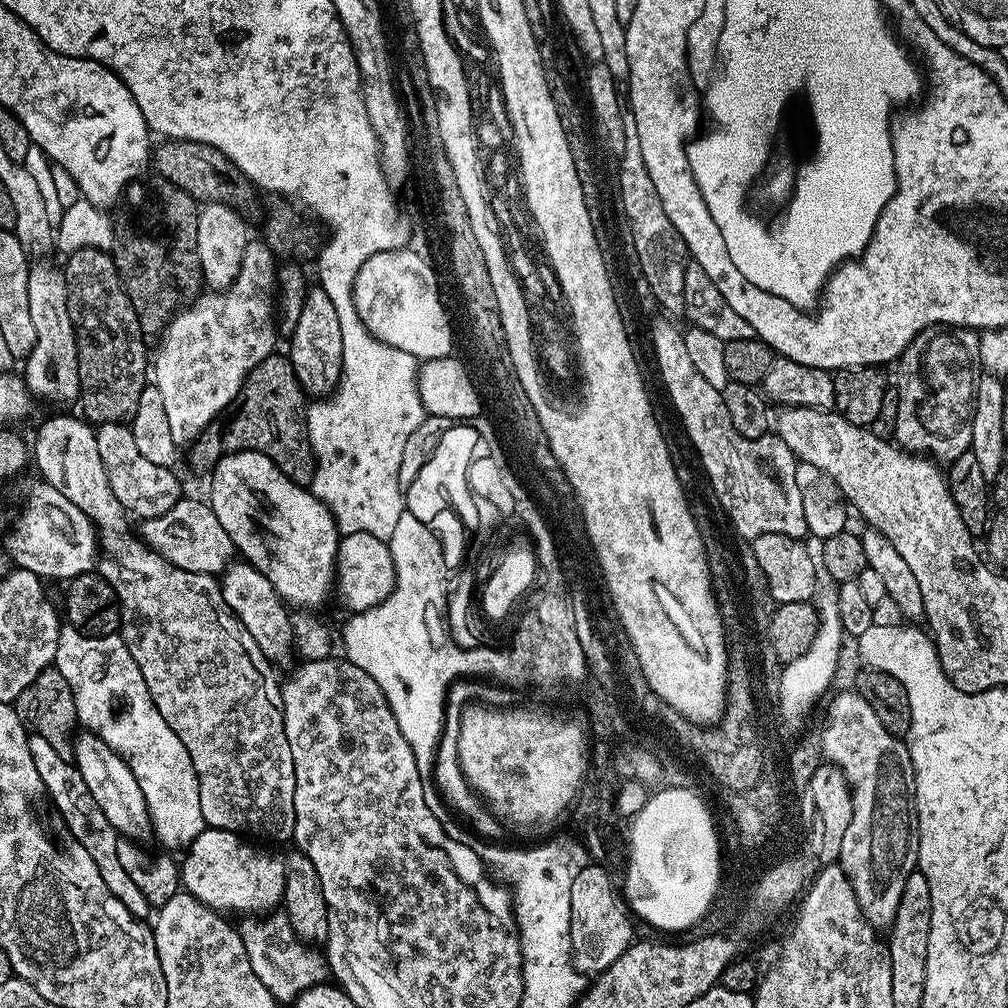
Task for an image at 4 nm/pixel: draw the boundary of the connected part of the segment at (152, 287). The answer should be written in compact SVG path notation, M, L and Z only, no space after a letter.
M149 175L149 180L137 178L124 189L122 205L124 209L117 214L112 224L112 246L110 253L127 297L138 316L139 328L146 338L159 337L165 325L180 308L190 304L203 291L204 278L198 258L198 201L186 190L178 190L174 182L163 180L160 176Z

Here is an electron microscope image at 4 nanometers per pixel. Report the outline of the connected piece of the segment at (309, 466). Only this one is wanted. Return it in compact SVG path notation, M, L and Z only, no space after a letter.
M273 354L267 356L254 370L248 372L240 388L236 412L248 425L244 428L245 449L261 452L270 457L295 484L311 485L312 476L316 473L316 457L308 441L308 414L306 411L306 393L294 374L294 366L287 355Z

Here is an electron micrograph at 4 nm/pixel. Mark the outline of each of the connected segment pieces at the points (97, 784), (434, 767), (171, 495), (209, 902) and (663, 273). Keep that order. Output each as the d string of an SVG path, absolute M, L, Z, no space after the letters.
M84 730L80 737L75 737L74 745L76 768L82 774L86 786L90 786L94 802L102 806L102 814L110 818L110 826L114 826L121 837L133 842L143 841L143 836L152 832L152 819L148 817L146 798L123 755L112 751L107 739L100 737L99 740L96 734L88 730Z
M458 678L448 688L448 696L445 701L444 724L438 727L436 740L434 745L432 745L431 765L428 767L429 779L433 783L431 787L433 793L440 796L441 800L448 802L449 807L459 817L462 817L474 832L476 830L477 832L475 833L481 839L498 842L504 838L502 836L504 831L506 831L505 825L493 815L487 804L473 793L472 788L461 772L460 751L462 746L458 742L458 730L461 724L461 714L466 705L473 699L469 683L471 683L469 679Z
M127 423L102 424L95 429L98 458L102 458L104 473L114 498L125 513L133 512L141 521L153 520L158 514L166 514L170 506L182 499L180 480L173 469L150 462L134 443L134 434Z
M205 827L205 830L202 834L198 834L198 838L194 838L194 842L189 844L186 851L183 853L184 864L179 865L180 869L180 878L182 881L183 891L189 892L191 896L196 899L200 904L204 904L206 907L211 908L213 912L217 914L229 914L228 912L260 912L256 914L268 914L273 911L272 908L281 903L284 898L284 883L286 882L286 870L288 865L286 863L285 857L283 855L279 856L276 852L271 852L268 848L259 848L259 843L253 842L251 839L245 838L241 833L238 832L227 832L221 828L210 828Z
M625 111L622 118L624 153L618 156L620 162L620 185L622 186L622 206L626 206L626 218L630 218L630 230L634 234L634 250L638 250L638 262L642 262L642 274L646 274L646 282L650 282L652 299L661 309L664 308L673 317L684 316L684 291L686 290L686 266L690 262L686 242L682 242L682 234L674 230L670 218L666 218L666 210L662 210L662 198L658 198L658 189L654 186L650 174L646 170L646 162L642 162L642 146L638 146L638 126L634 126L634 114Z

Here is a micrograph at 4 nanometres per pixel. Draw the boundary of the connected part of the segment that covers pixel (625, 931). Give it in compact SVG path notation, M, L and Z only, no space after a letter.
M606 885L601 892L580 892L579 887L573 886L570 890L570 938L572 963L578 971L585 974L604 972L625 952L634 940L628 916L629 909L620 896L616 897L614 885Z

